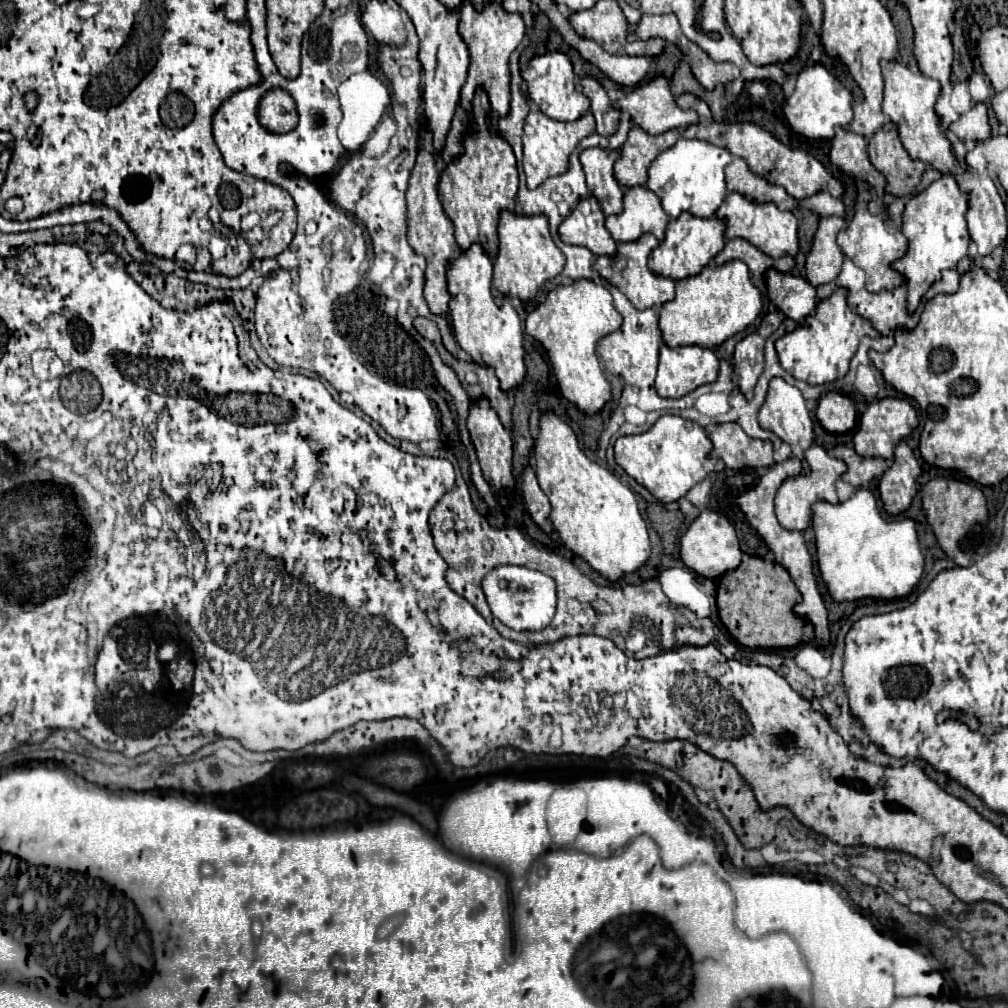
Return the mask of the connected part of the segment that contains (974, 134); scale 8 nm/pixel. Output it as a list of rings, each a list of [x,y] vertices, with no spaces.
[[[976,103],[968,113],[960,115],[958,121],[950,125],[950,131],[960,141],[986,141],[990,137],[990,125],[988,125],[988,111],[984,103]]]

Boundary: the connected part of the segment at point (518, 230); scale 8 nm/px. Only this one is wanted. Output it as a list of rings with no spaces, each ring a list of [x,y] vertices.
[[[510,211],[500,213],[498,223],[498,257],[494,261],[492,285],[502,297],[520,299],[522,303],[532,301],[546,283],[550,283],[564,269],[564,253],[554,245],[548,221],[544,215],[524,217]]]

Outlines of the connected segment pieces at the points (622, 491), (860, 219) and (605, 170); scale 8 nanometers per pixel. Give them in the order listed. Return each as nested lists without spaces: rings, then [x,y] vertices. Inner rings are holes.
[[[554,413],[540,417],[534,459],[536,477],[542,481],[542,491],[552,505],[552,525],[572,553],[580,555],[608,581],[618,581],[638,571],[648,561],[652,553],[648,527],[638,511],[634,493],[606,467],[590,461],[578,447],[578,439],[570,425],[560,421]]]
[[[859,181],[857,184],[858,195],[856,195],[856,205],[854,205],[854,217],[850,225],[838,233],[838,245],[842,253],[852,259],[860,269],[866,273],[866,287],[868,291],[882,291],[882,289],[892,289],[898,283],[902,283],[902,275],[890,269],[890,263],[894,259],[900,259],[908,249],[907,239],[898,232],[886,229],[884,219],[880,215],[872,215],[868,211],[868,201],[870,201],[870,191],[866,182]]]
[[[584,149],[580,153],[580,163],[586,173],[586,183],[592,195],[598,199],[604,215],[618,215],[622,211],[622,187],[616,183],[612,167],[618,151],[606,149]]]

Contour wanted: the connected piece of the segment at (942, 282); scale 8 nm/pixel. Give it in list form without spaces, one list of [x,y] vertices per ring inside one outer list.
[[[955,269],[944,270],[942,278],[936,281],[925,294],[925,301],[928,301],[938,295],[938,293],[944,293],[944,295],[950,295],[958,289],[958,281],[960,281],[960,273]]]

